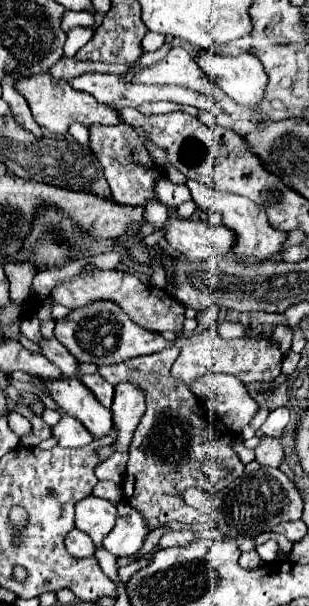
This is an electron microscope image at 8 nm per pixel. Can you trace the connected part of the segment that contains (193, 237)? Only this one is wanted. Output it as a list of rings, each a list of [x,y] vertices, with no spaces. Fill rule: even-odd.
[[[177,212],[169,214],[169,228],[167,228],[165,238],[167,238],[171,248],[185,254],[187,260],[191,260],[191,262],[197,262],[197,260],[223,260],[223,258],[227,258],[227,252],[233,252],[233,244],[237,242],[233,230],[229,230],[225,226],[215,226],[213,228],[205,222],[195,222],[195,220],[181,220],[177,216]]]

